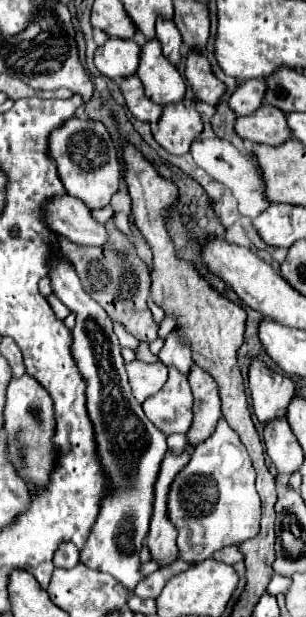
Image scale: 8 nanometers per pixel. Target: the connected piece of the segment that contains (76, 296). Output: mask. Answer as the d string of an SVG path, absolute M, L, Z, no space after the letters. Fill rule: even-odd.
M55 252L49 260L47 276L51 278L53 294L77 316L75 328L71 330L71 356L87 384L85 406L93 422L97 456L109 482L91 534L83 550L79 550L79 560L93 570L111 574L127 590L135 590L137 582L143 578L139 574L139 552L149 532L149 520L153 514L153 486L167 452L165 434L161 434L153 426L153 422L149 422L141 404L133 398L131 386L127 382L119 338L113 332L113 322L105 314L105 310L101 310L101 306L97 306L97 302L93 302L91 296L83 290L73 266ZM125 530L131 530L133 534L121 536L121 532Z

